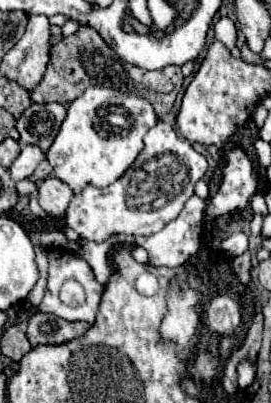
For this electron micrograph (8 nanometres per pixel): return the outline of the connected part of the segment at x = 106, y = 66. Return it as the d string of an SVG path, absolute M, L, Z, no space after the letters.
M87 25L79 27L77 33L63 37L59 43L55 43L51 47L49 55L51 57L47 63L45 77L41 79L41 83L35 89L29 91L33 103L53 103L55 101L55 103L65 105L65 103L71 103L75 97L79 97L87 87L101 85L101 87L127 89L127 91L137 93L139 97L149 99L151 105L155 107L157 117L163 119L171 111L171 107L183 87L181 67L169 65L161 71L147 71L147 69L129 65L119 55L115 55L115 51L111 47L107 47L107 43L101 39L101 35L95 29L91 29Z

